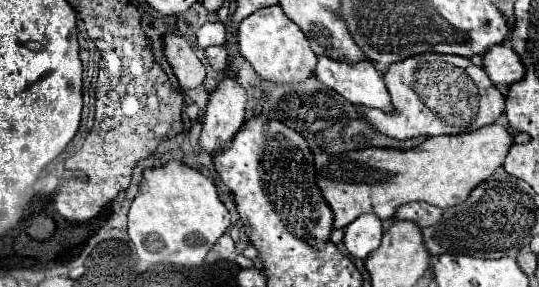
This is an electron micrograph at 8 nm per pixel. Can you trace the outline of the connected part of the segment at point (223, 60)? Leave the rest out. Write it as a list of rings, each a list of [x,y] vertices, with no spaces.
[[[212,46],[206,48],[206,60],[214,70],[224,72],[228,68],[228,52],[224,46]]]

